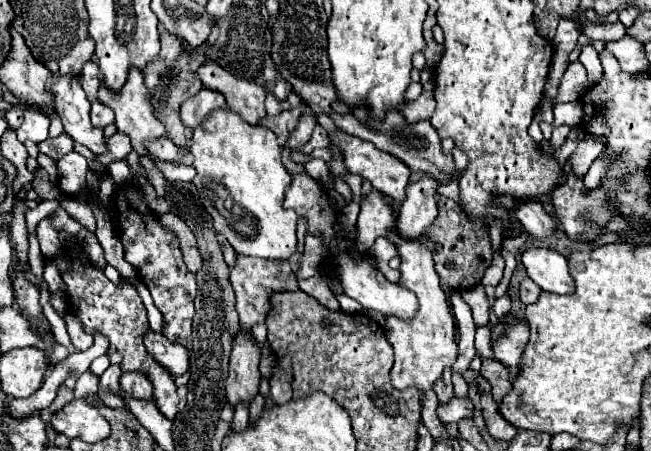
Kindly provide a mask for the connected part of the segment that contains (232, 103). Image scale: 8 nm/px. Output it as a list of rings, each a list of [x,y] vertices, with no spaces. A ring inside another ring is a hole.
[[[205,60],[195,74],[203,82],[203,88],[221,92],[227,100],[229,110],[239,114],[245,122],[257,124],[267,114],[263,86],[233,76],[229,70],[221,68],[215,60]]]

